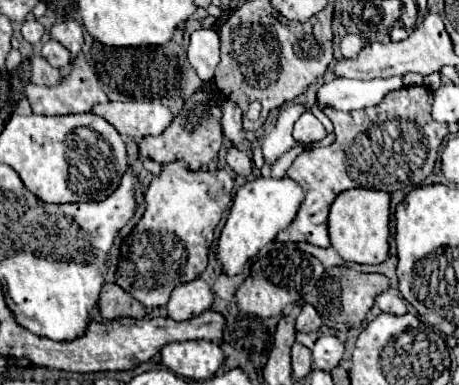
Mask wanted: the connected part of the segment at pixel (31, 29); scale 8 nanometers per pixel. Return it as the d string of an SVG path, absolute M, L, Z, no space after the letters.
M29 17L25 23L23 23L23 27L21 27L21 35L23 35L23 39L25 41L29 41L31 45L35 45L35 43L39 43L43 37L45 37L45 27L37 21L37 19L33 19L33 17Z

